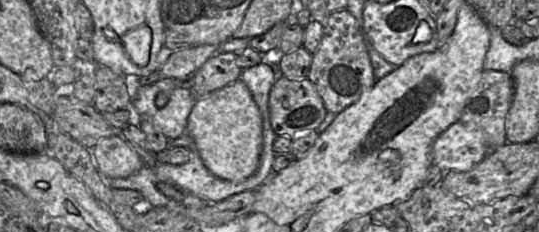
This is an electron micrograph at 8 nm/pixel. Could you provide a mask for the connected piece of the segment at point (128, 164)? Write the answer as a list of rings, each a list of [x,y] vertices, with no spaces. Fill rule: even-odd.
[[[121,135],[100,139],[90,151],[104,178],[127,178],[145,166],[141,157]]]

